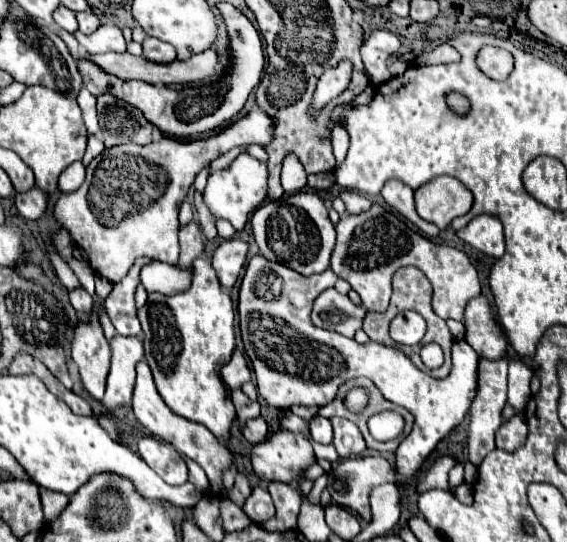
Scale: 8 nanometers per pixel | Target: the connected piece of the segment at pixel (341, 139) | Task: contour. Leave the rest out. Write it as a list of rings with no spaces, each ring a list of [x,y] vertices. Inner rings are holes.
[[[336,128],[334,130],[334,138],[332,138],[332,150],[336,156],[336,168],[344,162],[346,150],[348,150],[348,134],[344,128]]]

